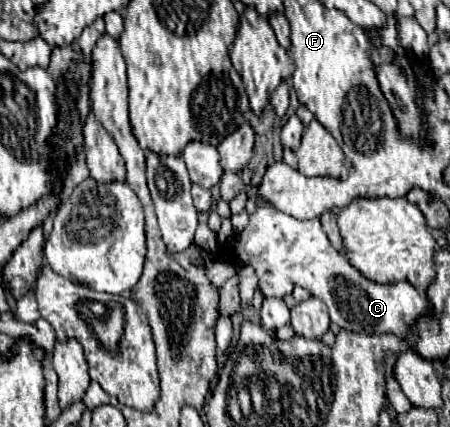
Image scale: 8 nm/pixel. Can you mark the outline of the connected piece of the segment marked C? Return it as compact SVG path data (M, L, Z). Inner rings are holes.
M261 204L251 216L249 224L241 234L233 240L233 258L229 258L235 264L247 264L253 266L259 276L259 288L263 290L265 298L283 298L285 294L293 292L293 286L301 286L311 292L311 296L321 298L331 314L331 322L339 324L343 330L349 332L363 332L363 334L395 334L399 338L405 338L409 328L413 328L421 316L429 314L433 316L433 304L425 294L419 294L409 282L393 282L393 284L377 284L361 276L359 270L355 270L339 252L329 244L327 234L321 228L319 218L313 220L297 220L289 214L283 214L275 210L269 204Z

